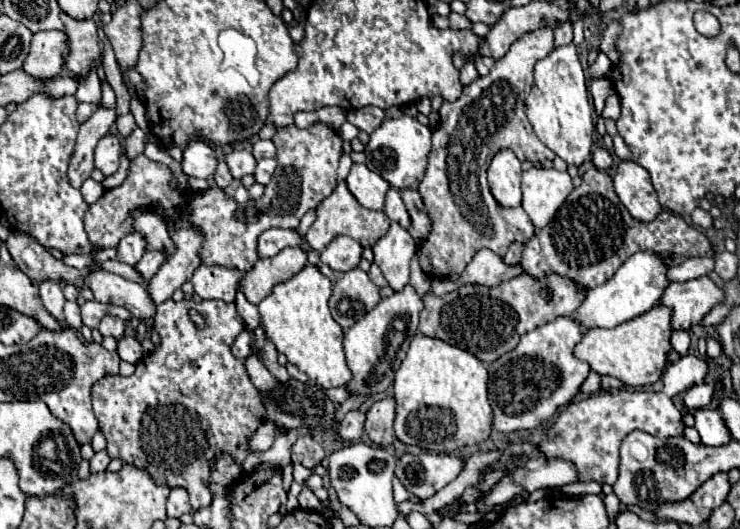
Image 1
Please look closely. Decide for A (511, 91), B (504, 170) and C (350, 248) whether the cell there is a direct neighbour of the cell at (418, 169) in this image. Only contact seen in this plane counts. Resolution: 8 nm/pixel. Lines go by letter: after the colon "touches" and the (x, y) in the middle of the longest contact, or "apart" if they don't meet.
A: touches (427, 160)
B: apart
C: apart

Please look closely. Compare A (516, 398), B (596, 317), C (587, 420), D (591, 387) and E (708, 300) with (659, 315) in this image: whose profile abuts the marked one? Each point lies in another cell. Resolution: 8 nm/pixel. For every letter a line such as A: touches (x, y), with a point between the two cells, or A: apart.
A: touches (577, 356)
B: touches (623, 322)
C: touches (636, 388)
D: touches (597, 372)
E: touches (672, 314)

